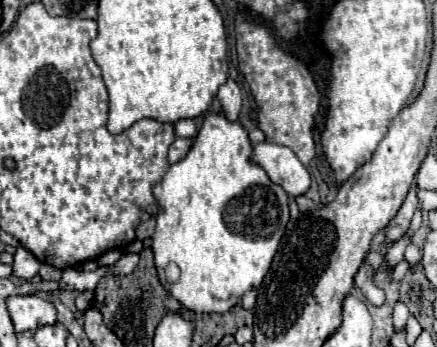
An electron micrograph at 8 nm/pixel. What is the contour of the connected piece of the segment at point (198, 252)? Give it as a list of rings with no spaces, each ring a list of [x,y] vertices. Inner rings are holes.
[[[208,113],[204,117],[204,123],[198,131],[198,135],[194,137],[192,141],[192,147],[188,151],[188,155],[178,161],[176,165],[170,165],[164,179],[154,185],[154,197],[160,205],[160,213],[156,217],[156,231],[152,235],[152,251],[154,251],[154,261],[156,261],[156,269],[160,273],[160,281],[162,285],[170,291],[170,295],[174,299],[178,299],[184,307],[188,307],[190,311],[196,311],[196,313],[226,313],[228,309],[232,309],[232,305],[238,305],[242,301],[242,295],[250,289],[250,287],[258,287],[264,279],[264,275],[268,273],[270,269],[270,263],[276,255],[276,249],[280,245],[280,239],[284,235],[284,229],[290,221],[290,213],[288,213],[288,193],[270,181],[270,177],[266,175],[266,171],[252,161],[252,141],[248,137],[248,131],[238,123],[238,121],[228,121],[224,113]],[[168,263],[176,263],[178,269],[180,269],[180,275],[176,281],[168,281],[168,273],[166,273],[166,267]]]

